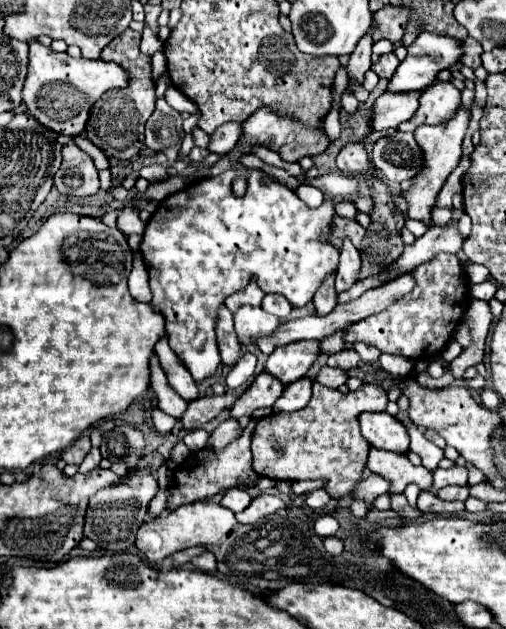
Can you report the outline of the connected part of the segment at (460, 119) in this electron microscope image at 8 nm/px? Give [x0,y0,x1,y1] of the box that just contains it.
[402,108,470,226]

